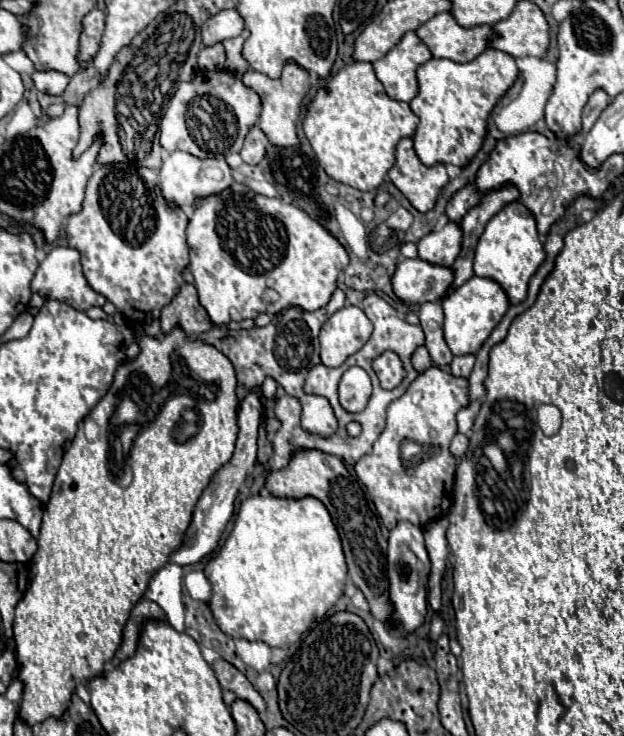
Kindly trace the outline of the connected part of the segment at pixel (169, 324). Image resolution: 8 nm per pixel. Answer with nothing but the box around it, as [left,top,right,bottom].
[161,284,215,338]

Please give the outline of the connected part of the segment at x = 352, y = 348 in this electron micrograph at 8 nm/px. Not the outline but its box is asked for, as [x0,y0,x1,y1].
[321,306,373,368]

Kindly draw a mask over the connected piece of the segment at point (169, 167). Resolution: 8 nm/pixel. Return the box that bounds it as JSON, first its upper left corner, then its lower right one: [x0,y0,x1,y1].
[159,150,233,206]

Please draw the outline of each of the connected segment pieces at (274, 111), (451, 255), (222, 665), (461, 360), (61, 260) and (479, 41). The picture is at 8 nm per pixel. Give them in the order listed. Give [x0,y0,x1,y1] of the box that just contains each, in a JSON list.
[[241,60,309,148],[417,222,463,268],[215,660,265,714],[449,354,475,378],[31,246,107,310],[417,12,493,62]]

